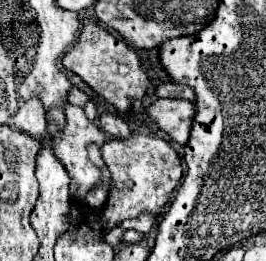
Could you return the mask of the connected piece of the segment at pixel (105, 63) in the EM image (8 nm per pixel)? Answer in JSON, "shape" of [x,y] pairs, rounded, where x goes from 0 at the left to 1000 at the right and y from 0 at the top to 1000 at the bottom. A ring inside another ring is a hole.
{"shape":[[[331,88],[308,103],[286,172],[271,172],[271,188],[233,218],[233,249],[301,287],[376,372],[391,372],[444,425],[481,425],[496,387],[534,379],[571,326],[556,287],[534,272],[526,226],[504,188],[361,88]]]}

